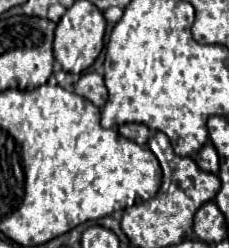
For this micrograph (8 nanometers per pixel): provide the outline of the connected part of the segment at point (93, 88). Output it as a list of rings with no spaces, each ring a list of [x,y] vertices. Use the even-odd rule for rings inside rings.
[[[89,71],[89,73],[83,73],[81,79],[75,83],[75,93],[89,99],[95,107],[103,107],[105,101],[107,101],[107,87],[105,87],[105,81],[99,73],[95,71]]]

